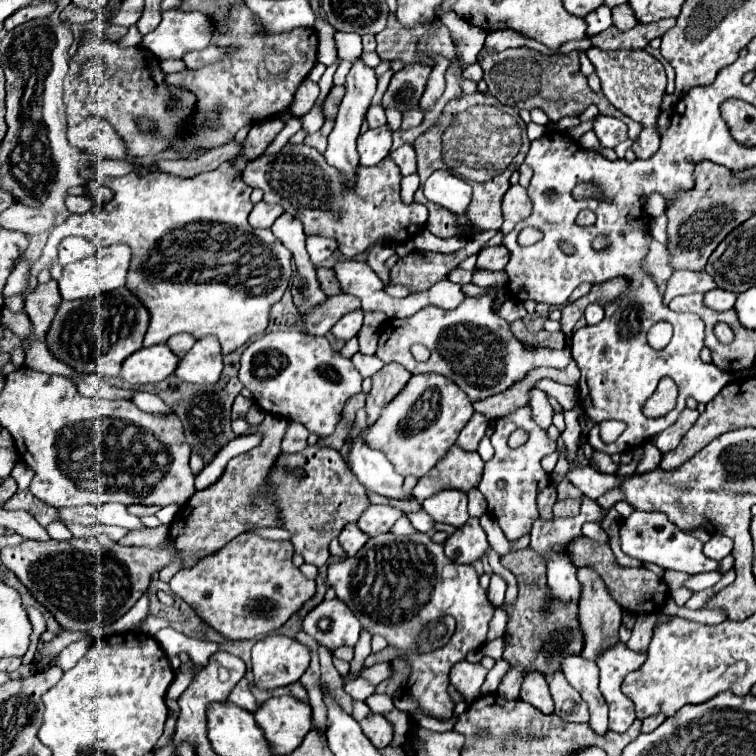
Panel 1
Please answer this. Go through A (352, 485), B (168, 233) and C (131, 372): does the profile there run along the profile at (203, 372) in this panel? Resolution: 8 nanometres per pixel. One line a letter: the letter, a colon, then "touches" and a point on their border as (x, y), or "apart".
A: apart
B: touches (216, 338)
C: touches (177, 366)

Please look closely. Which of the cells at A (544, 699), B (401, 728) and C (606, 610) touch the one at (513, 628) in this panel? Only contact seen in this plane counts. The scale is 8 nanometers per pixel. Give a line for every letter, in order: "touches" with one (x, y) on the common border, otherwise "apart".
A: touches (525, 676)
B: apart
C: touches (580, 628)

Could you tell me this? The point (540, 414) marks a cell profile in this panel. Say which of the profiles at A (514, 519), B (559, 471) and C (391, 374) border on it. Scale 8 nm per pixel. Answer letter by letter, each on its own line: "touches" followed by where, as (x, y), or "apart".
A: touches (533, 418)
B: apart
C: apart

